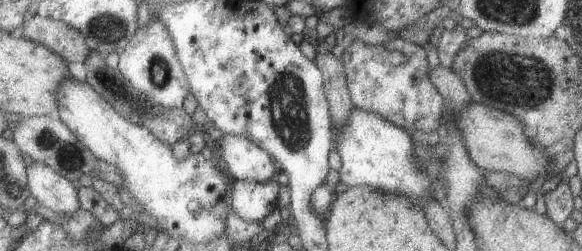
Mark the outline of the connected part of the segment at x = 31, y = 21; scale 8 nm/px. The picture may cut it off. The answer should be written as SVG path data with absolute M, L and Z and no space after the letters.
M28 16L26 22L20 26L21 37L49 48L51 52L61 56L67 65L72 62L84 64L87 54L91 52L79 32L49 16Z

